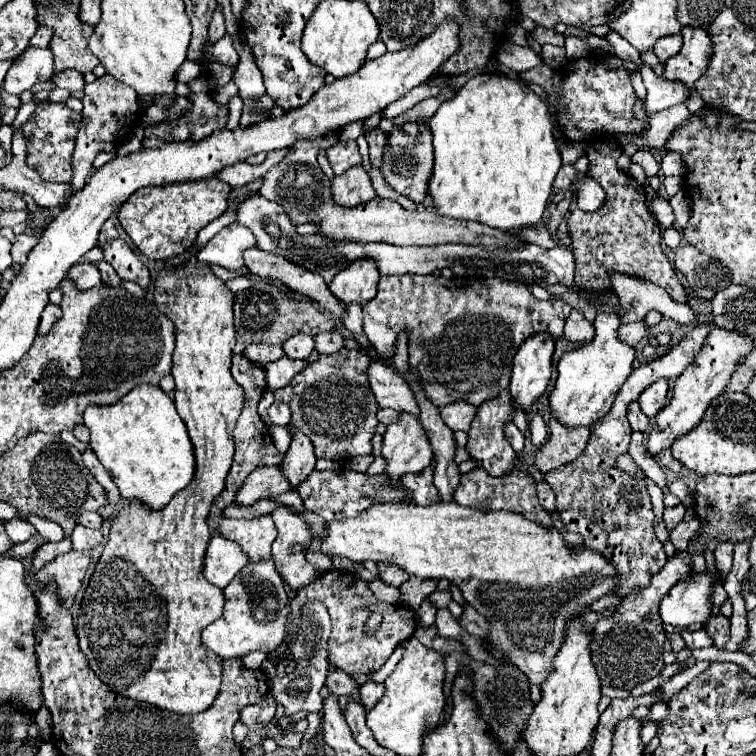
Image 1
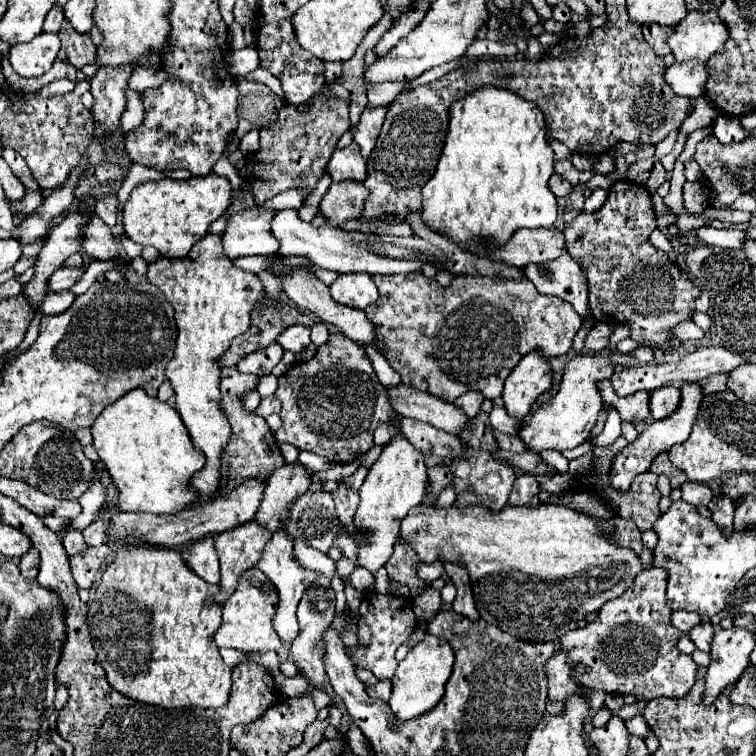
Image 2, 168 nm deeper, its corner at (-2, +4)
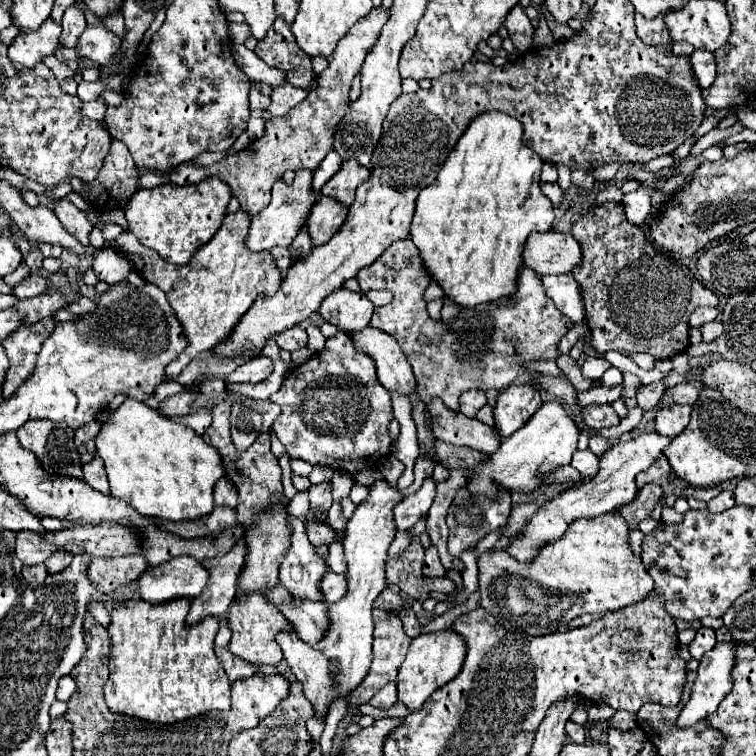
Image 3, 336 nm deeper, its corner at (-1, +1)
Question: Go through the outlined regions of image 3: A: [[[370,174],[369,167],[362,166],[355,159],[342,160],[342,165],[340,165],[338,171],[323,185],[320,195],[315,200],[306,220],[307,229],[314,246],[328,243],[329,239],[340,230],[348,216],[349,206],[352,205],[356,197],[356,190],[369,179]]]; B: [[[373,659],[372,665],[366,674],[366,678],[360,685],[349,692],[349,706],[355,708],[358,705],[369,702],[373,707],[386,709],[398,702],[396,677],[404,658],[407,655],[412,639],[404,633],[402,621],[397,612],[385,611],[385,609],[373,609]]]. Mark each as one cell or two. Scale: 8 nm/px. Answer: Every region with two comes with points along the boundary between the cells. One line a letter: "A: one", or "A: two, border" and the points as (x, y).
A: two, border (320, 195), (323, 194), (336, 198), (348, 206)
B: two, border (394, 682), (387, 682), (369, 701)

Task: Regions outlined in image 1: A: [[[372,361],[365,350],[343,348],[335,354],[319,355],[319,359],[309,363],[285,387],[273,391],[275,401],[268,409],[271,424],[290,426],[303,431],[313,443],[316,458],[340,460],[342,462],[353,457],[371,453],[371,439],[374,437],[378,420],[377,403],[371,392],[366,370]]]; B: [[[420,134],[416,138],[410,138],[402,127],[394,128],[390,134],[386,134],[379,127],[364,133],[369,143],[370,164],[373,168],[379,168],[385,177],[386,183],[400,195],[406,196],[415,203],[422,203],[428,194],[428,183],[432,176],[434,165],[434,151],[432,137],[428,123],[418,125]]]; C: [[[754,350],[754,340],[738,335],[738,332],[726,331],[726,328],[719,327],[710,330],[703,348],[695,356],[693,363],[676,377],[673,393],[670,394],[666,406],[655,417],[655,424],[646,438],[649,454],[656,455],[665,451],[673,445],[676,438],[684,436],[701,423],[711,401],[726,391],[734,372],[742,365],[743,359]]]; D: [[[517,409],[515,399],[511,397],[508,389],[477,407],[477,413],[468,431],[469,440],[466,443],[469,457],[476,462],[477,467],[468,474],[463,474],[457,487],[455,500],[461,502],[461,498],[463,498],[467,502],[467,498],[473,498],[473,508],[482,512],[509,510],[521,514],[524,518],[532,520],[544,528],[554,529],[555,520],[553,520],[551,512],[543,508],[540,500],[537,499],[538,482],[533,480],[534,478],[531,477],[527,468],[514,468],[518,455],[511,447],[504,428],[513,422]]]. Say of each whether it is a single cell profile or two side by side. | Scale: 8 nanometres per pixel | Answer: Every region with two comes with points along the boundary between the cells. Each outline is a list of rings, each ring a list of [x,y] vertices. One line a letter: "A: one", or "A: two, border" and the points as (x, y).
A: two, border (275, 401), (283, 402), (288, 406), (291, 413), (289, 416), (290, 424)
B: two, border (388, 134), (384, 151), (380, 168)
C: one
D: two, border (477, 467), (481, 466), (491, 475), (506, 474), (514, 470)

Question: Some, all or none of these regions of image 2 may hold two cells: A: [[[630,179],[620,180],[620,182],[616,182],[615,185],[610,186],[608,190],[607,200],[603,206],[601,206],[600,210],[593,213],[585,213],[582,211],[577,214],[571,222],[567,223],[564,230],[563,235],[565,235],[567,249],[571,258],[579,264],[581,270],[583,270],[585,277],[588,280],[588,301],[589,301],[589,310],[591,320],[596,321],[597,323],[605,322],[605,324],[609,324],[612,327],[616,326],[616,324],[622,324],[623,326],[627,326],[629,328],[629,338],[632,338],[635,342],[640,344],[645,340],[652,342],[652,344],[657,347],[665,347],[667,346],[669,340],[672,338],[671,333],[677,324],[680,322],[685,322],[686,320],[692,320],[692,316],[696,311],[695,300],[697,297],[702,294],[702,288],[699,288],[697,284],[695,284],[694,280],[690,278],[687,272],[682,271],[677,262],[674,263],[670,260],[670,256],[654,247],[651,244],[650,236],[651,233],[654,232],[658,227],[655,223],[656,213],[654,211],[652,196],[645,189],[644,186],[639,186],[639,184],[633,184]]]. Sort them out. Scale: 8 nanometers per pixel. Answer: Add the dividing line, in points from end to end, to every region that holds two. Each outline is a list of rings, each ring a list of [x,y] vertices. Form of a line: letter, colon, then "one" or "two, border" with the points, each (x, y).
A: one

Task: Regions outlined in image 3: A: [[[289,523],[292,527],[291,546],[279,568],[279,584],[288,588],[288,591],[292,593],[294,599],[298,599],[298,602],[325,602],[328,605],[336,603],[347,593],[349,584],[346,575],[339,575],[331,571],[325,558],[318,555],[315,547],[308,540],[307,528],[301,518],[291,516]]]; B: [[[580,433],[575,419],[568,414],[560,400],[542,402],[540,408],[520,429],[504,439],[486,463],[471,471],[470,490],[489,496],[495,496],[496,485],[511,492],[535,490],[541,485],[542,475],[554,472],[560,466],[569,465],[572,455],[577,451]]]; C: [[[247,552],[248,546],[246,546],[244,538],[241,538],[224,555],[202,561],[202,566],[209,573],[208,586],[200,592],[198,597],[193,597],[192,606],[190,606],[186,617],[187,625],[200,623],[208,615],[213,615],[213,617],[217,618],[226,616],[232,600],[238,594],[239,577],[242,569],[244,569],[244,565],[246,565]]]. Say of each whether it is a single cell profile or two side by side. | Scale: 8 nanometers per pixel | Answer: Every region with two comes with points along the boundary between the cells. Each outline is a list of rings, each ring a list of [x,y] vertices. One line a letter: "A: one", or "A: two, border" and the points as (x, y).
A: two, border (330, 571), (320, 583), (325, 601)
B: one
C: one

